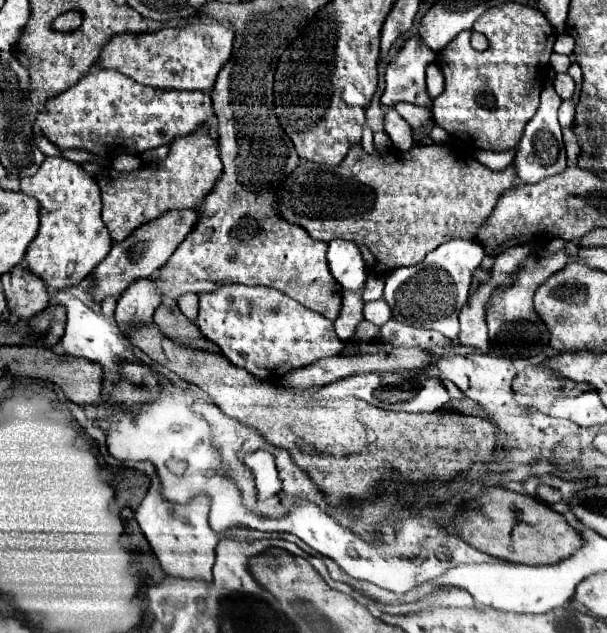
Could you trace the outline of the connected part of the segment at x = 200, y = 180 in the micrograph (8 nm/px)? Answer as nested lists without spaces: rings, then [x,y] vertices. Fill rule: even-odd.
[[[208,130],[176,138],[170,144],[170,154],[166,160],[148,164],[136,172],[116,172],[106,170],[98,178],[102,192],[102,220],[110,232],[112,242],[122,242],[136,228],[156,220],[170,210],[198,208],[202,200],[210,194],[218,178],[222,176],[222,160],[218,158],[218,140],[212,138]]]

